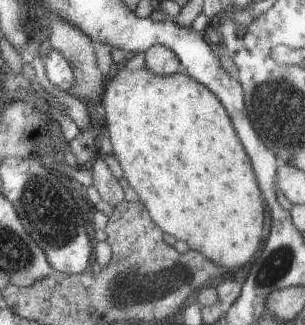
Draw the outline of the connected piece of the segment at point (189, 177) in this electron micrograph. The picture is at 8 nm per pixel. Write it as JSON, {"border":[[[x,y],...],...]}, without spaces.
{"border":[[[122,64],[109,76],[107,91],[104,92],[104,100],[102,101],[102,111],[104,121],[101,126],[110,135],[113,153],[123,170],[123,176],[127,178],[130,188],[138,194],[139,200],[146,206],[146,210],[148,210],[150,218],[154,220],[154,224],[159,226],[166,234],[174,236],[176,240],[186,242],[190,249],[196,252],[200,251],[202,255],[214,264],[218,264],[218,266],[228,271],[241,269],[260,248],[262,234],[264,234],[266,206],[264,205],[260,186],[256,182],[256,174],[254,174],[252,163],[236,134],[226,108],[222,106],[222,102],[218,100],[218,97],[210,92],[210,88],[206,88],[204,84],[194,80],[185,72],[170,76],[158,76],[154,72],[150,72],[146,67],[133,71]]]}

